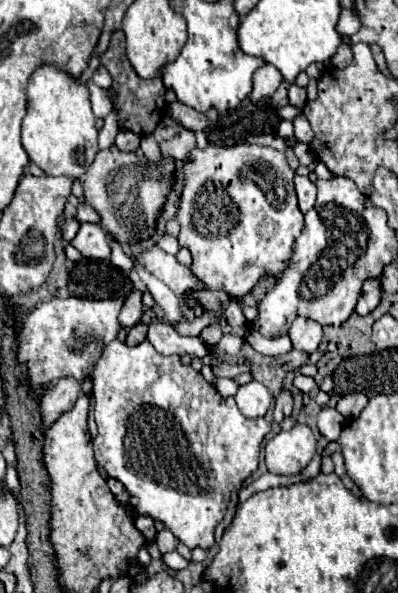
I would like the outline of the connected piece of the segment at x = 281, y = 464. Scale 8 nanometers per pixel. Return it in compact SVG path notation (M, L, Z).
M294 424L288 432L278 432L266 444L268 472L284 476L298 474L316 454L314 432L306 424Z

